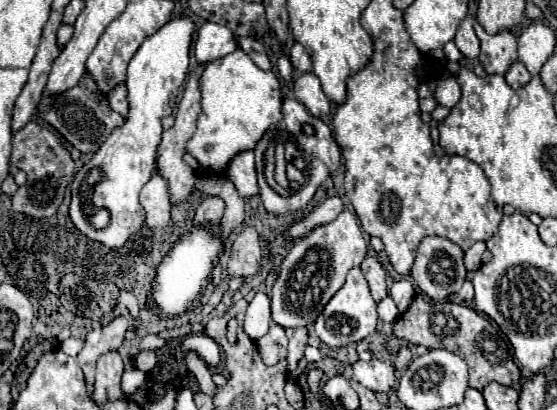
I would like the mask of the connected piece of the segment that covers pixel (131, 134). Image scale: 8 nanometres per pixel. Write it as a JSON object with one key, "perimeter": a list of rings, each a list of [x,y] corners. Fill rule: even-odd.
{"perimeter":[[[174,18],[170,20],[168,24],[164,24],[158,32],[154,32],[152,36],[148,36],[142,46],[138,48],[138,52],[134,54],[134,58],[130,60],[128,64],[128,72],[126,72],[126,86],[128,86],[128,116],[124,120],[122,126],[114,128],[112,134],[106,138],[106,142],[98,148],[98,152],[92,156],[92,160],[88,164],[84,164],[84,168],[80,172],[76,172],[74,176],[74,182],[72,182],[72,202],[70,202],[70,218],[74,222],[74,226],[84,232],[88,238],[96,240],[96,242],[102,242],[104,246],[108,248],[120,248],[122,244],[126,244],[126,240],[134,234],[140,232],[142,224],[144,224],[144,208],[140,206],[138,202],[138,196],[140,196],[140,190],[142,186],[150,180],[150,176],[154,174],[156,170],[156,150],[158,150],[158,144],[160,144],[160,138],[162,138],[162,118],[164,116],[170,116],[172,114],[172,108],[176,104],[176,98],[178,98],[178,92],[180,92],[180,86],[184,84],[186,76],[188,76],[188,52],[190,52],[190,42],[192,42],[192,34],[194,34],[194,22],[190,18]],[[92,168],[100,168],[104,172],[104,180],[98,182],[90,194],[88,200],[80,198],[78,194],[78,188],[80,184],[86,180],[88,172]],[[96,206],[96,208],[106,208],[110,212],[110,224],[102,230],[94,228],[88,220],[88,210]]]}

